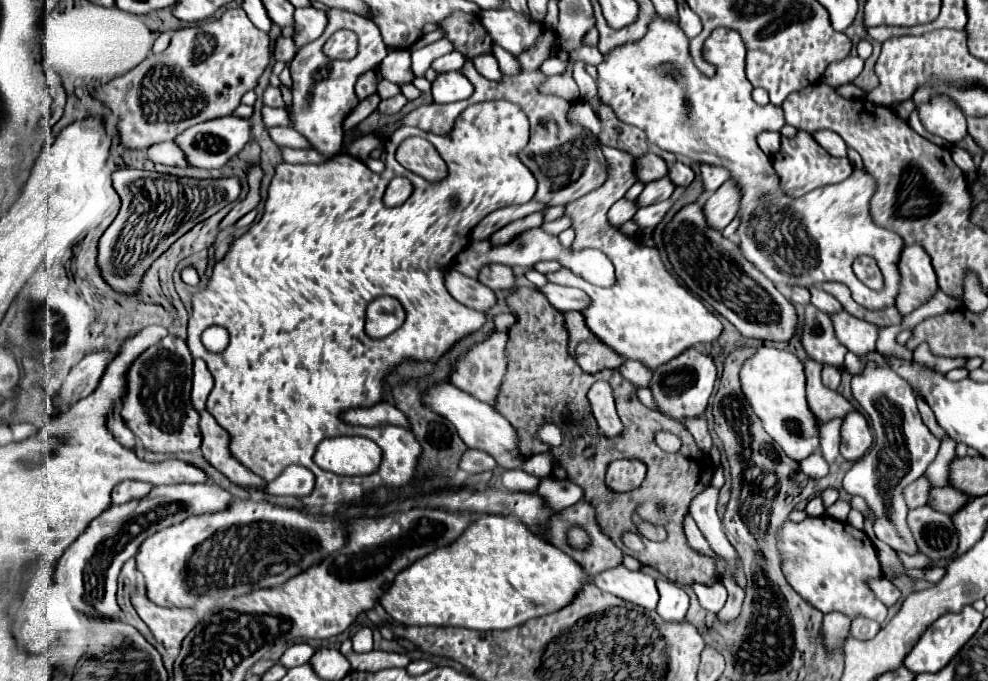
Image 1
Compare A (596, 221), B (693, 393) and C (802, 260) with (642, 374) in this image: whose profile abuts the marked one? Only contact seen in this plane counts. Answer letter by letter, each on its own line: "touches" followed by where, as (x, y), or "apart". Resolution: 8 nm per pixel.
A: touches (641, 362)
B: touches (650, 380)
C: apart

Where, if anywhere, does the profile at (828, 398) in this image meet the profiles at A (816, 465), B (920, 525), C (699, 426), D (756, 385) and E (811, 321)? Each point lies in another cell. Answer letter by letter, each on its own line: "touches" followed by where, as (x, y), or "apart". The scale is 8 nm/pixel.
A: apart
B: apart
C: apart
D: touches (806, 396)
E: touches (816, 359)

